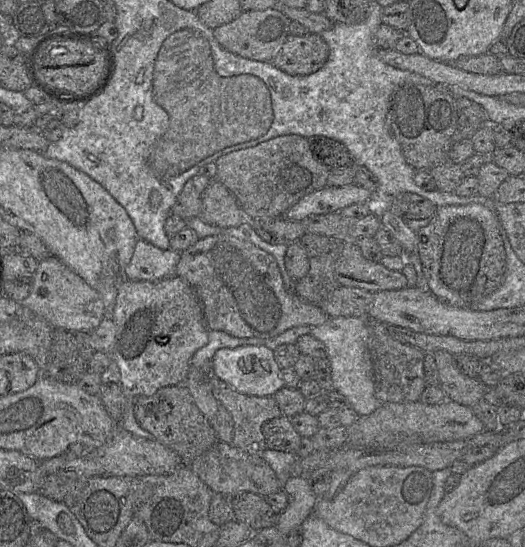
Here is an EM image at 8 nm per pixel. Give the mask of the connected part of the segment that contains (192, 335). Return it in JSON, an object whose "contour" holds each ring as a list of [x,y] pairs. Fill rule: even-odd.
{"contour":[[[177,276],[159,281],[126,281],[118,289],[110,316],[116,326],[115,345],[111,354],[120,371],[120,386],[127,399],[153,396],[167,386],[183,385],[192,356],[208,342],[202,305],[192,287]]]}

